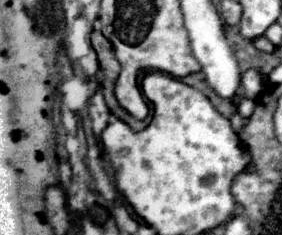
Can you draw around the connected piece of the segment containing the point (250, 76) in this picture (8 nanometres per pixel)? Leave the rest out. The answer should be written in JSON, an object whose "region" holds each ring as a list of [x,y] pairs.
{"region":[[[250,68],[242,74],[242,86],[244,86],[244,96],[254,98],[254,100],[264,92],[264,80],[262,80],[260,72],[254,68]]]}

